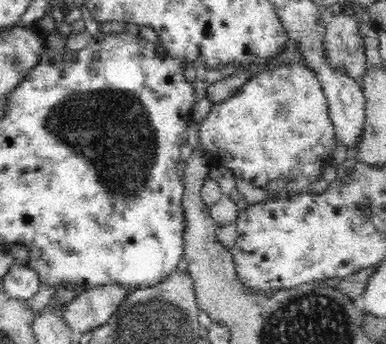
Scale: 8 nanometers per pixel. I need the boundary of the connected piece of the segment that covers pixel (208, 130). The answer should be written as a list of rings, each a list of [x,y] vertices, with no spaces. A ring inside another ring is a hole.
[[[270,60],[265,70],[256,73],[248,83],[227,101],[214,105],[202,121],[199,145],[208,152],[211,167],[228,167],[238,179],[248,181],[254,187],[264,188],[270,181],[284,179],[290,195],[322,186],[324,165],[330,164],[336,148],[335,130],[329,115],[329,104],[323,86],[310,66],[280,64]]]

